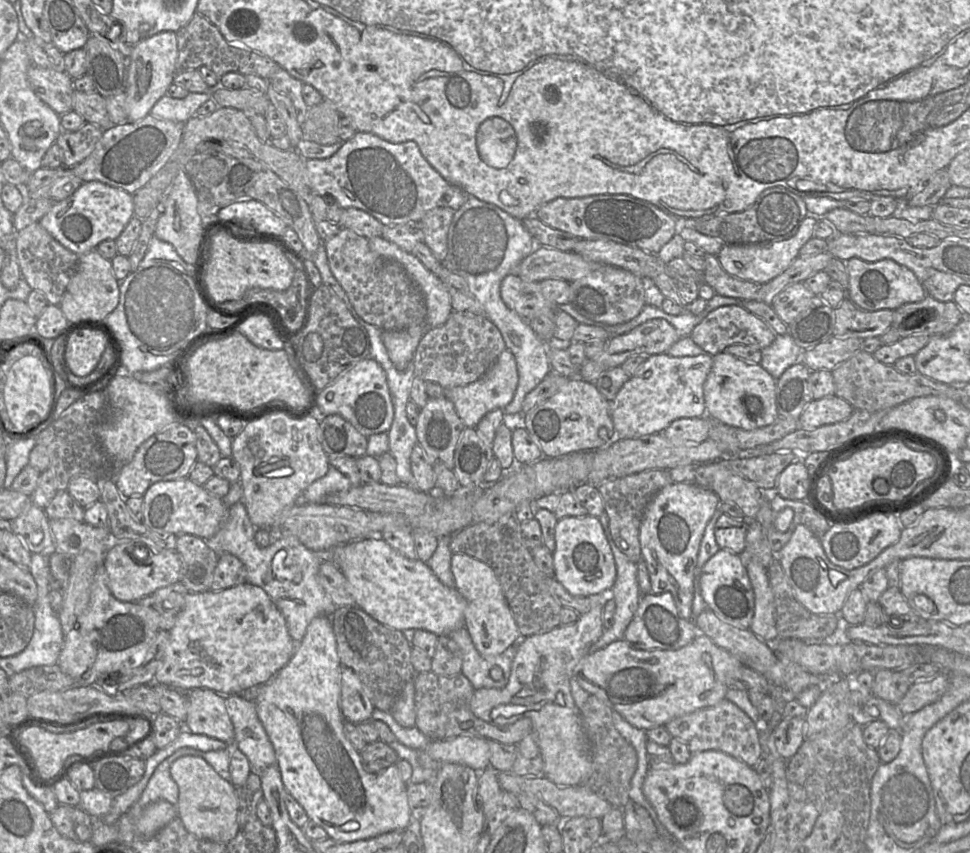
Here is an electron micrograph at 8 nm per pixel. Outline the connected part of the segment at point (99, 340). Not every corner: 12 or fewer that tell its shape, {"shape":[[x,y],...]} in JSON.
{"shape":[[103,330],[73,333],[64,350],[66,369],[87,376],[102,357],[112,367],[112,335]]}

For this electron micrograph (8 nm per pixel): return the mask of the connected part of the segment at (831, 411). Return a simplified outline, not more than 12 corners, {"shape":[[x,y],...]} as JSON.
{"shape":[[828,396],[812,400],[799,417],[811,430],[848,419],[855,409]]}

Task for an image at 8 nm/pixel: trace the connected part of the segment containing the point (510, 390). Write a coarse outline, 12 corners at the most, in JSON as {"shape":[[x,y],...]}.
{"shape":[[506,349],[479,379],[442,388],[465,426],[512,401],[518,380]]}

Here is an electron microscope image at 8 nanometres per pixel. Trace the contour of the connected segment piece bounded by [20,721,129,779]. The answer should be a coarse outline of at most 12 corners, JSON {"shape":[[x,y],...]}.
{"shape":[[125,721],[66,734],[31,727],[20,740],[40,775],[53,779],[73,755],[105,749],[126,735]]}

